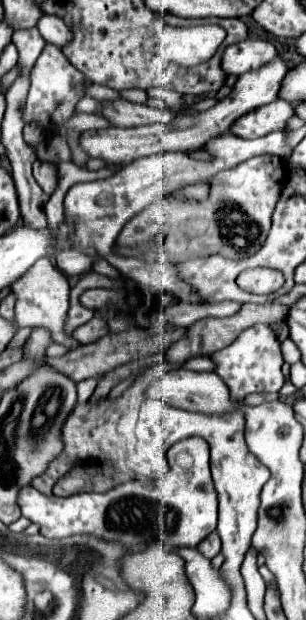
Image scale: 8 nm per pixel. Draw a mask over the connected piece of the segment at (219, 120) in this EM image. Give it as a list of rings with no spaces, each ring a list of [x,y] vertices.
[[[282,58],[278,62],[272,62],[270,66],[262,66],[262,70],[254,70],[248,74],[242,74],[238,82],[234,84],[234,90],[230,96],[224,100],[216,102],[212,108],[206,112],[198,112],[194,116],[190,114],[178,114],[174,122],[170,124],[148,124],[148,126],[136,126],[136,128],[100,128],[100,130],[86,130],[80,132],[78,144],[80,148],[90,156],[90,158],[100,158],[106,160],[108,164],[120,166],[120,164],[130,164],[142,156],[158,154],[158,152],[174,152],[174,150],[194,150],[202,144],[206,144],[210,138],[216,138],[224,132],[230,130],[230,126],[250,110],[256,110],[264,104],[270,104],[278,100],[278,86],[282,78],[286,76],[288,66],[284,64]]]

